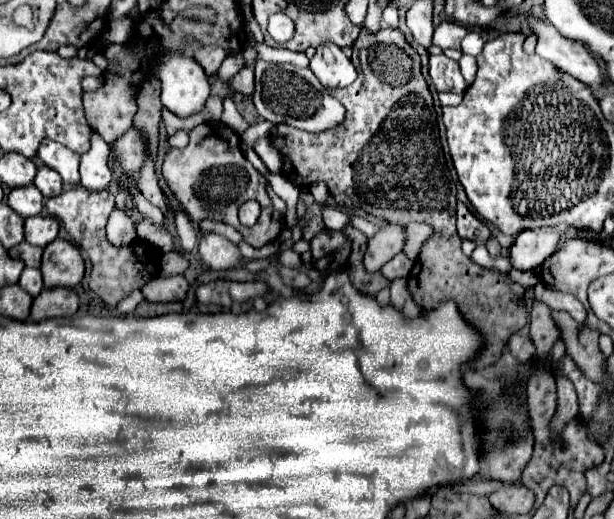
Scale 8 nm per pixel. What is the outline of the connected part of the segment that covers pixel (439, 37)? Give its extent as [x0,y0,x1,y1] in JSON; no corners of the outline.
[433,20,467,50]

